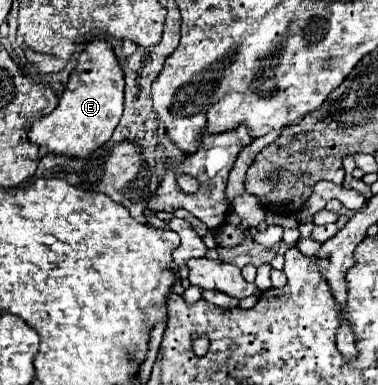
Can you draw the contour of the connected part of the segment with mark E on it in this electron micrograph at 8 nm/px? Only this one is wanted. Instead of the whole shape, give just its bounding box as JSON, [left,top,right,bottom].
[29,39,123,157]

